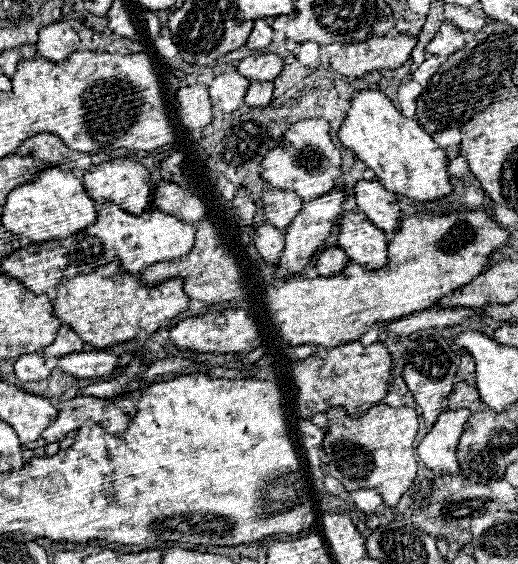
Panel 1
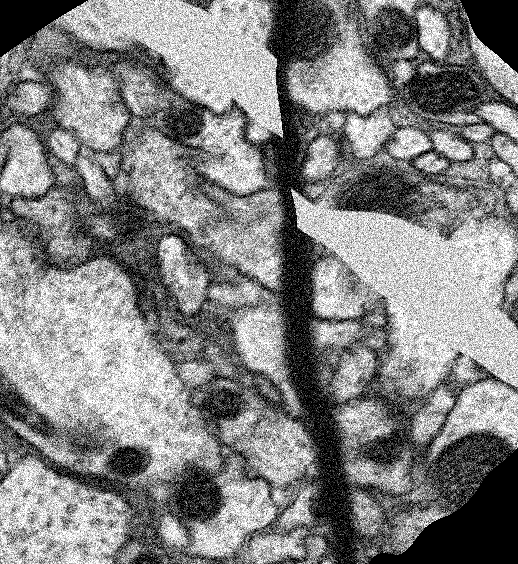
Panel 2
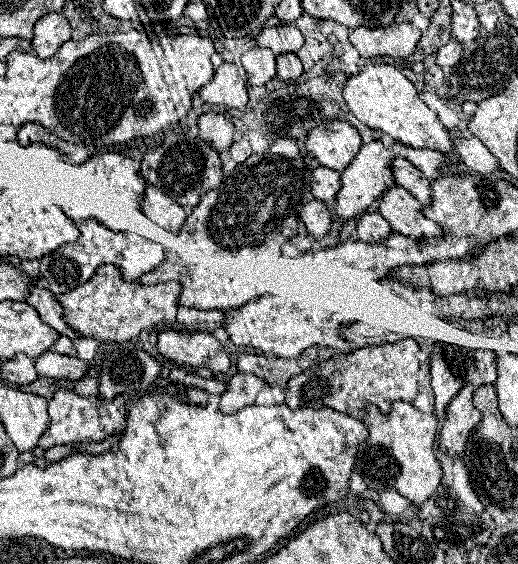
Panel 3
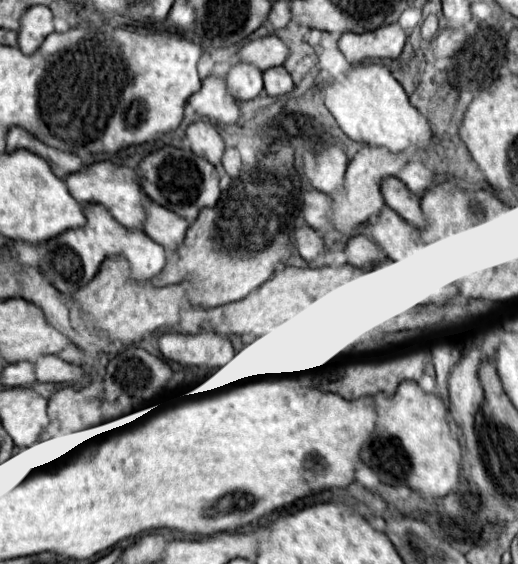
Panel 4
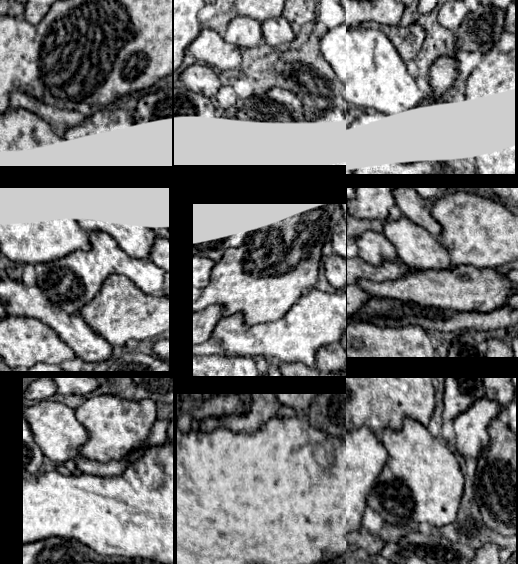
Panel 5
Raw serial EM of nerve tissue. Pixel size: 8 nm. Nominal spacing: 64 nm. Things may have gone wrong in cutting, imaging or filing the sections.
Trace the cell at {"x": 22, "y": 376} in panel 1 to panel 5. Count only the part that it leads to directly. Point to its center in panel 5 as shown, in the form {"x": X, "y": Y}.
{"x": 44, "y": 388}

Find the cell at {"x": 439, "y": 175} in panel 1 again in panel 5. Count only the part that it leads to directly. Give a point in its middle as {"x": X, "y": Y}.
{"x": 363, "y": 65}

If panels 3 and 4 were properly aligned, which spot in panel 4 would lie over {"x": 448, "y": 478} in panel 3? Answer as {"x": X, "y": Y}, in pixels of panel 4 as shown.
{"x": 465, "y": 471}

